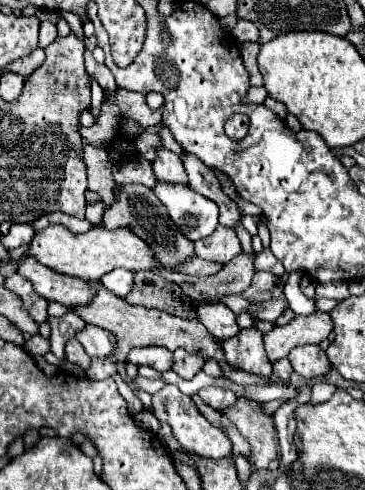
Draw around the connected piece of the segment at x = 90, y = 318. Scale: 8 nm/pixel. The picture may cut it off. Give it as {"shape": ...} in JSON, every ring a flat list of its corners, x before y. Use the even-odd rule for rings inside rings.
{"shape":[[89,282,89,286,95,290,93,300,89,304,75,306,73,312,79,314,87,324,101,326,101,328,113,332,115,338,117,338,117,346,111,352,111,356,91,360,91,366,87,368,87,378,89,380,103,380,103,378,109,378,109,376,117,374,117,364,125,362,127,354,133,348,139,348,139,346,165,346,171,352,175,348,187,348,189,352,201,352,205,358,215,358,221,366,225,366,225,378,229,378,229,380,233,380,237,384,243,384,243,386,269,384,269,378,261,380,261,376,249,376,247,372,233,372,231,368,227,368,227,364,223,360,223,350,219,348,219,342,213,340,213,336,209,336,209,332,205,330,203,324,197,324,195,320,193,322,191,320,181,320,177,316,169,316,167,312,157,312,157,310,147,310,147,308,141,308,141,306,131,306,123,298,117,298,117,296,109,294,107,288,103,284,99,284,99,282]]}

